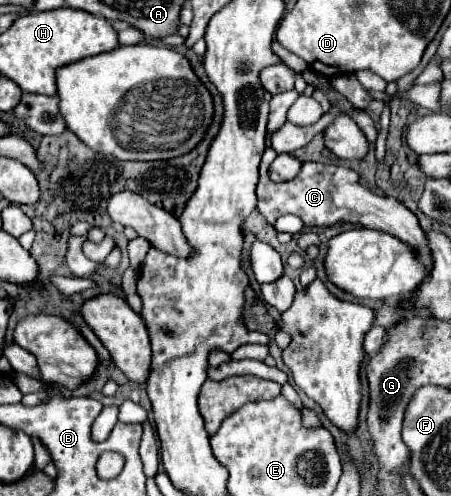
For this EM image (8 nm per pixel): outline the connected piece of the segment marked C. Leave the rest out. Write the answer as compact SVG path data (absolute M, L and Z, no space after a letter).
M266 147L262 161L260 161L260 181L256 187L258 197L258 211L266 217L268 223L274 223L280 215L292 213L302 219L306 227L328 227L340 221L346 223L360 223L368 229L384 231L388 235L394 235L402 243L408 243L422 265L432 271L432 251L428 247L428 237L418 225L418 219L412 211L408 211L402 203L398 203L392 197L380 197L366 187L358 183L358 173L346 167L338 165L326 165L326 163L304 163L300 169L300 175L296 175L292 181L286 181L284 185L274 183L268 175L269 166L277 153Z

